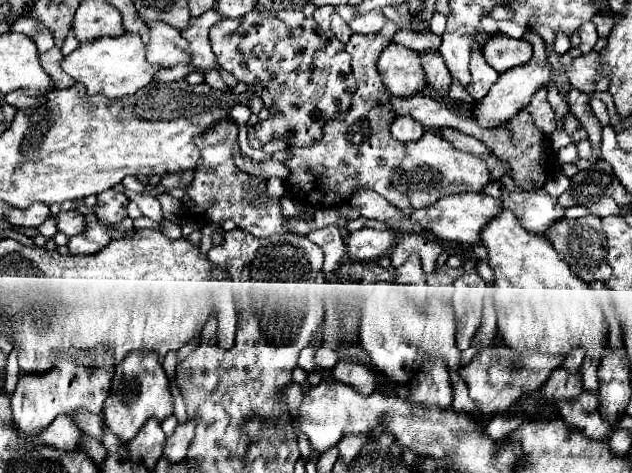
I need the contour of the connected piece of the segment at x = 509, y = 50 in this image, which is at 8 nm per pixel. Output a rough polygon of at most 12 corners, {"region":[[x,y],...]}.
{"region":[[493,35],[483,53],[495,71],[529,63],[533,47],[525,39]]}

